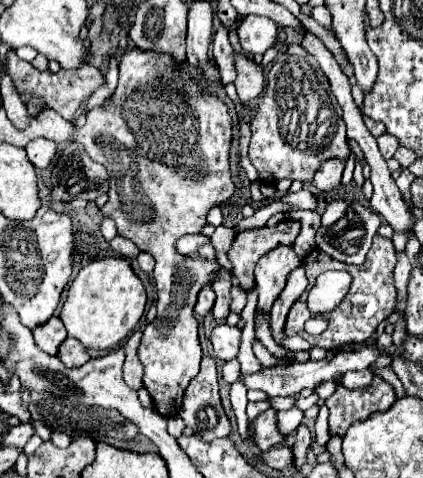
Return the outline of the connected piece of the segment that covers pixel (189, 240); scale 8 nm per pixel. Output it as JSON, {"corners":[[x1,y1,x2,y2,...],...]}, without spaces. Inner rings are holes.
{"corners":[[192,234,182,236,180,240,176,240,176,244,174,244,174,246,176,246,176,252,180,252,182,256,192,256,200,246,207,243,211,243,209,237,202,234]]}

